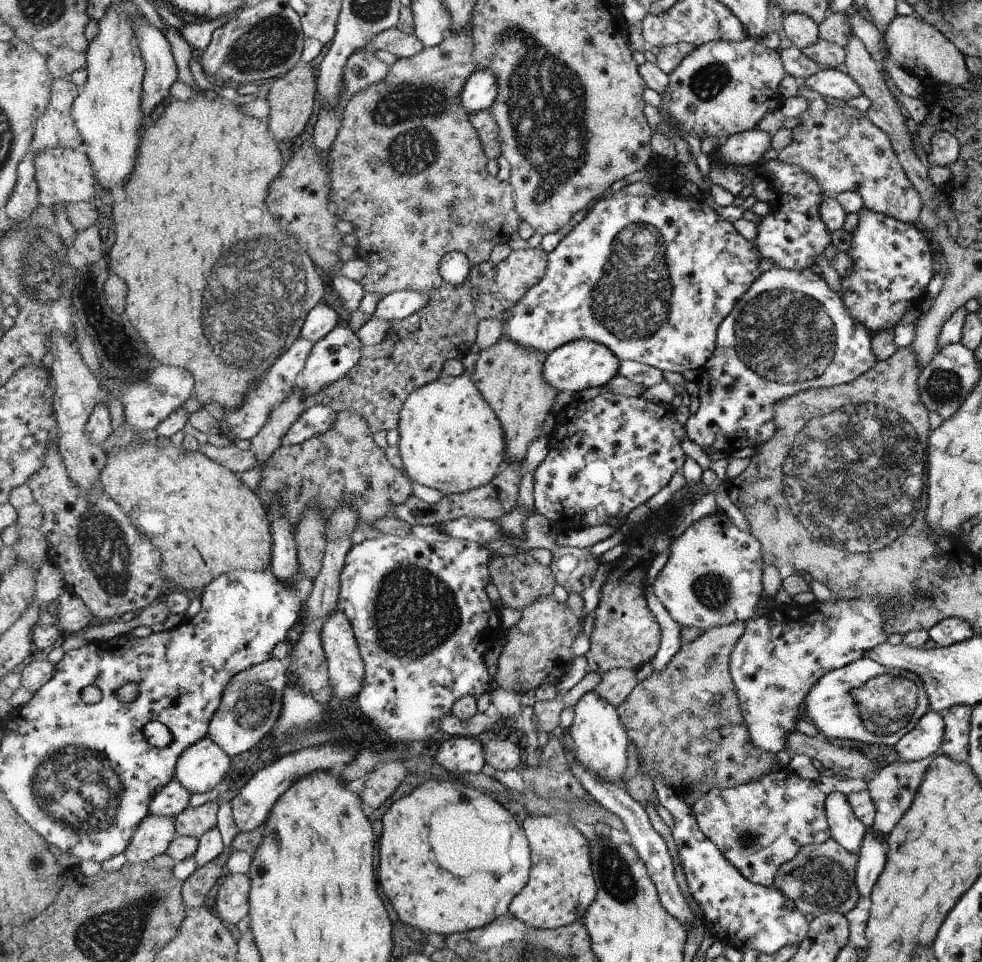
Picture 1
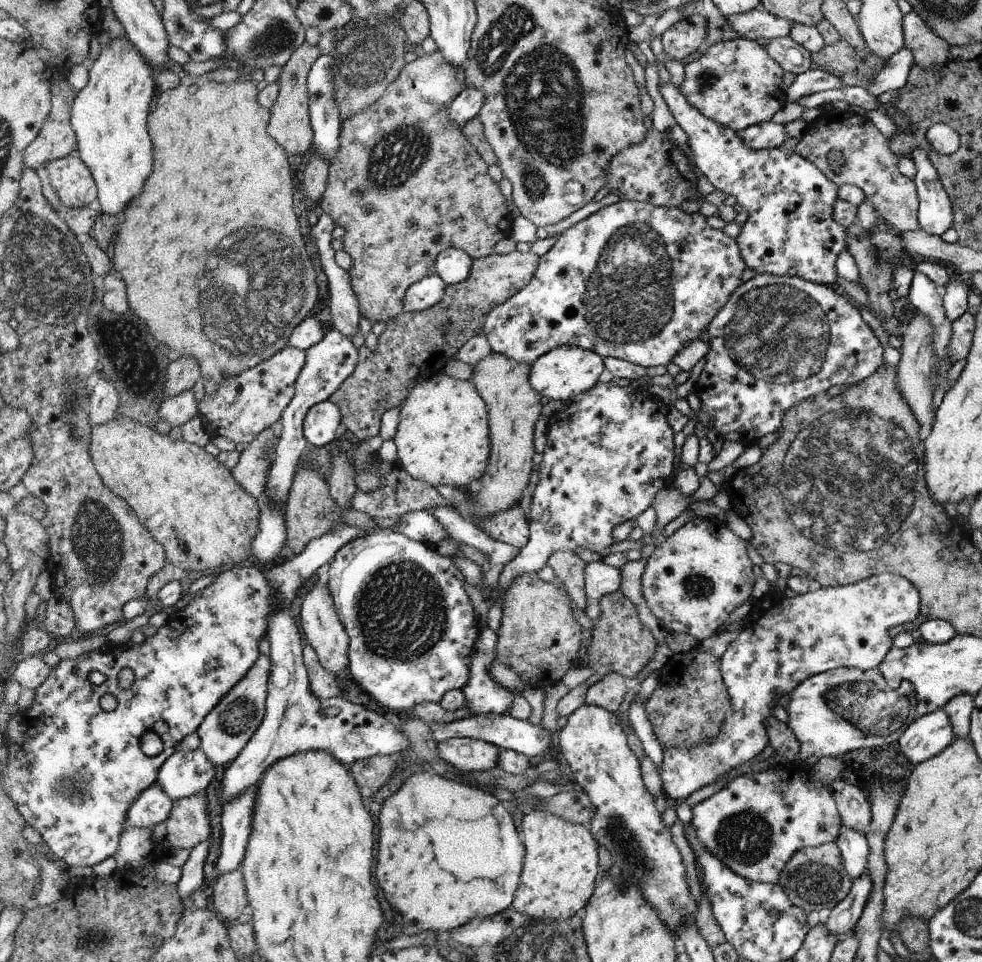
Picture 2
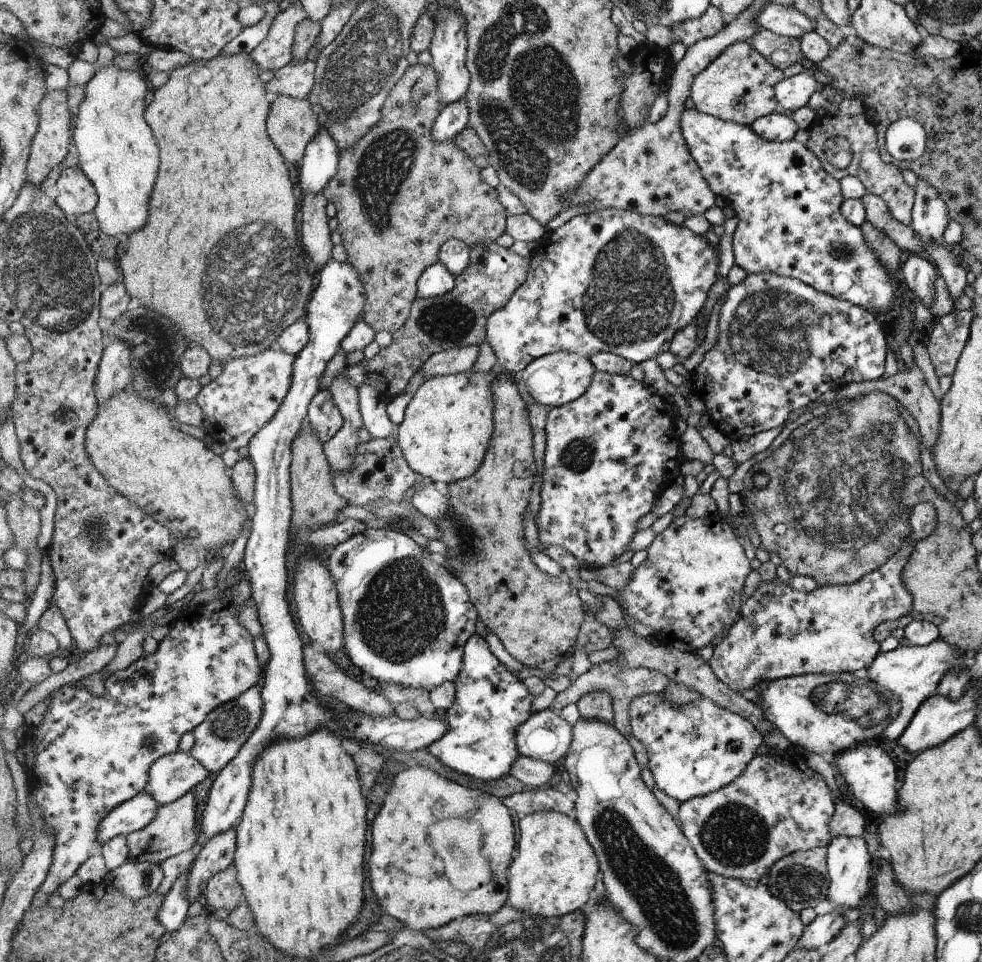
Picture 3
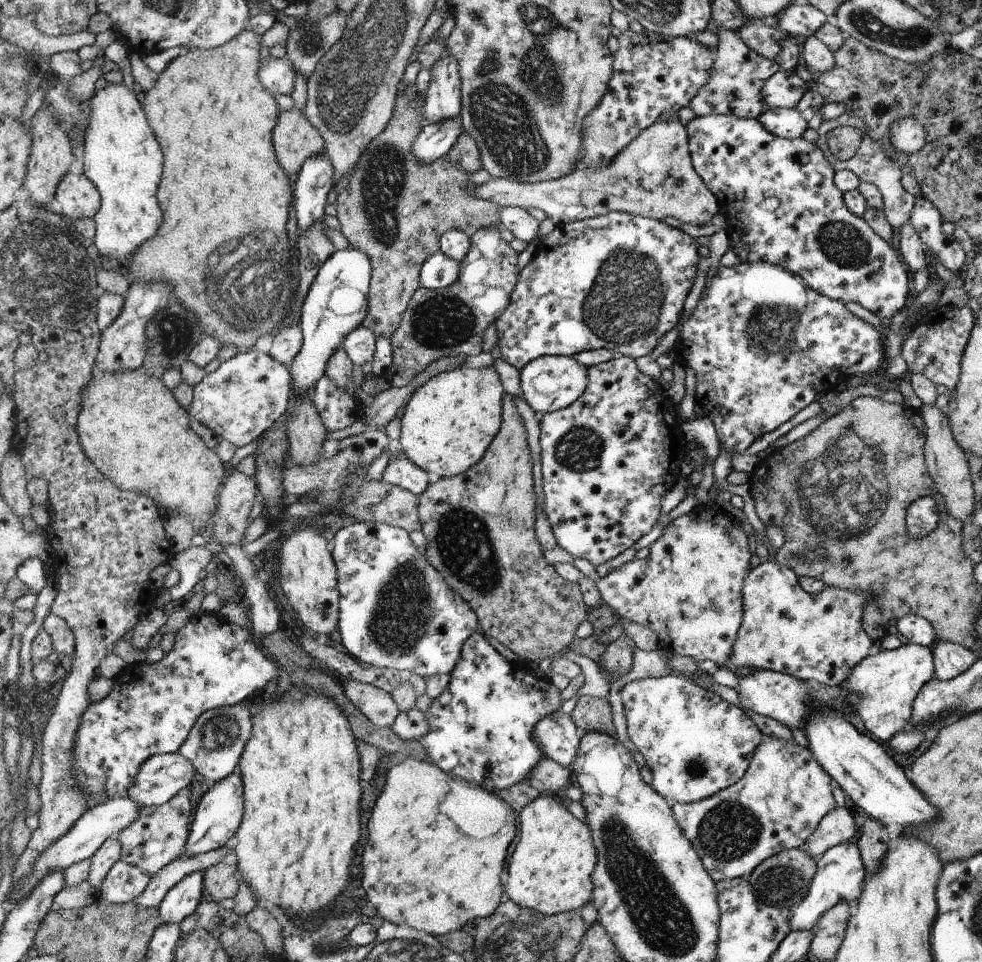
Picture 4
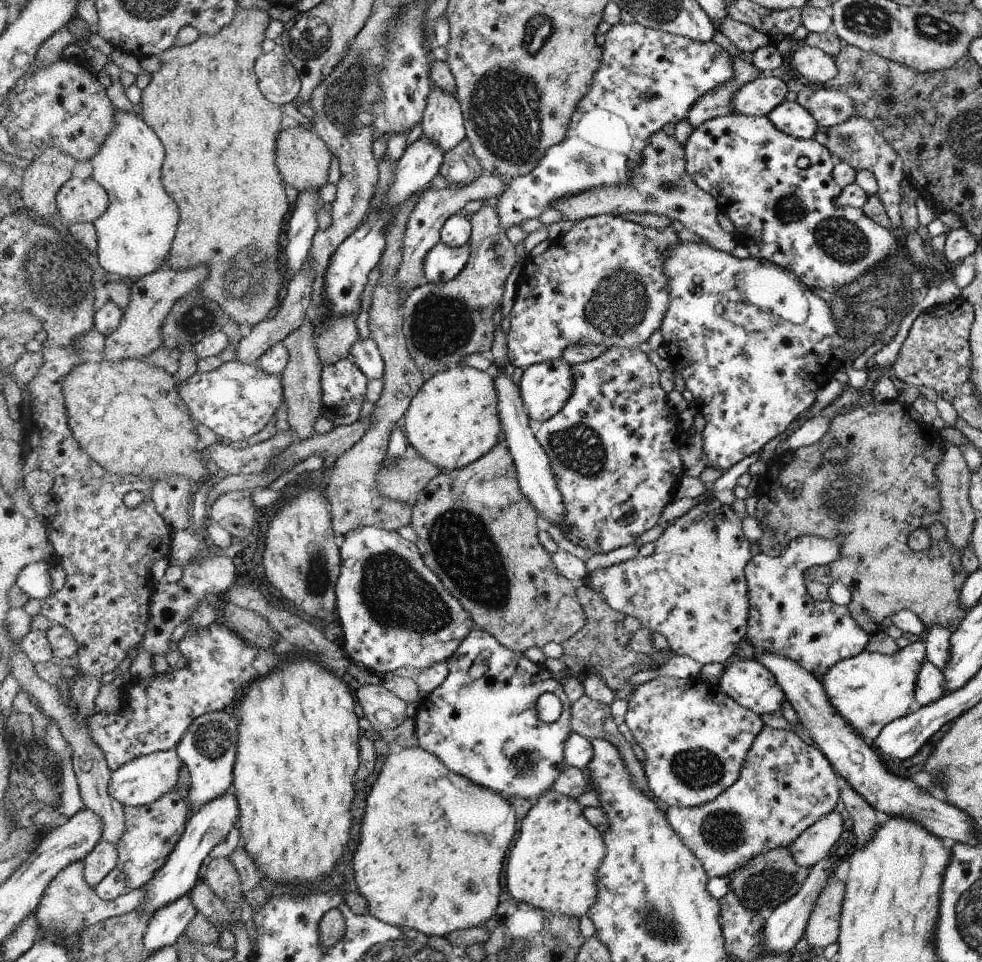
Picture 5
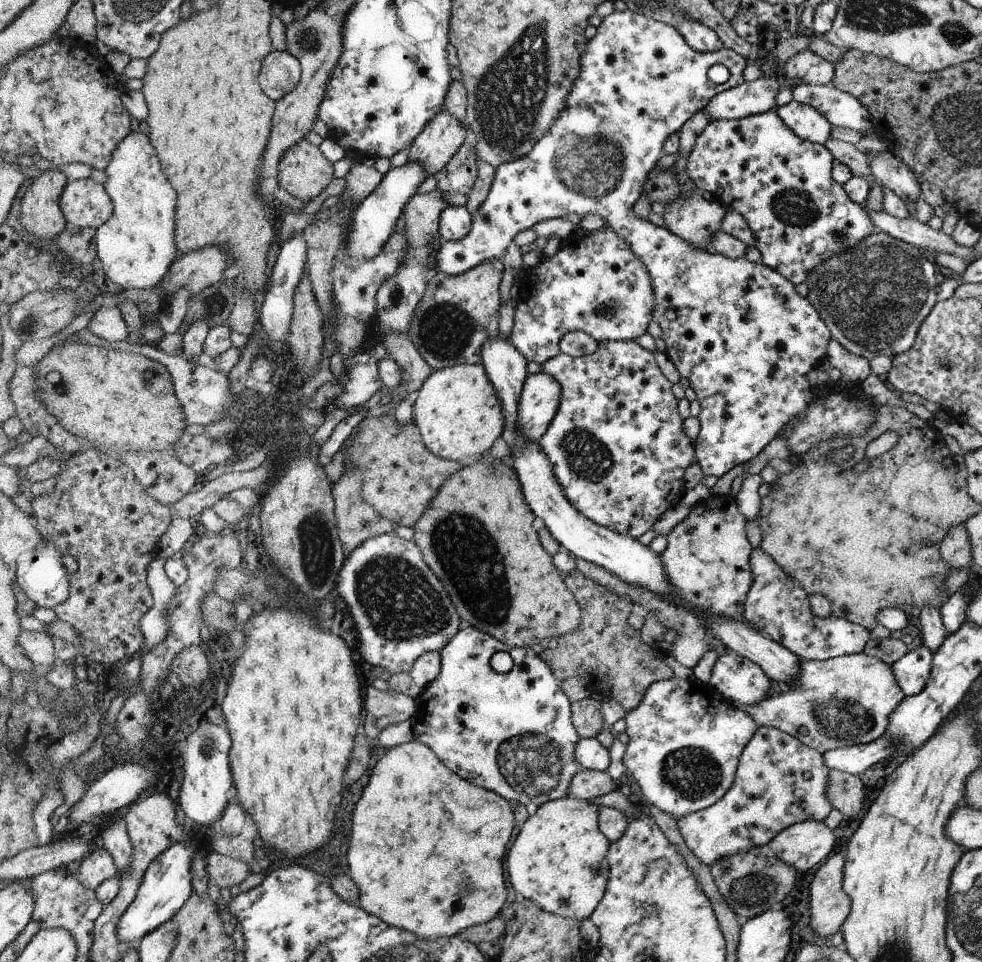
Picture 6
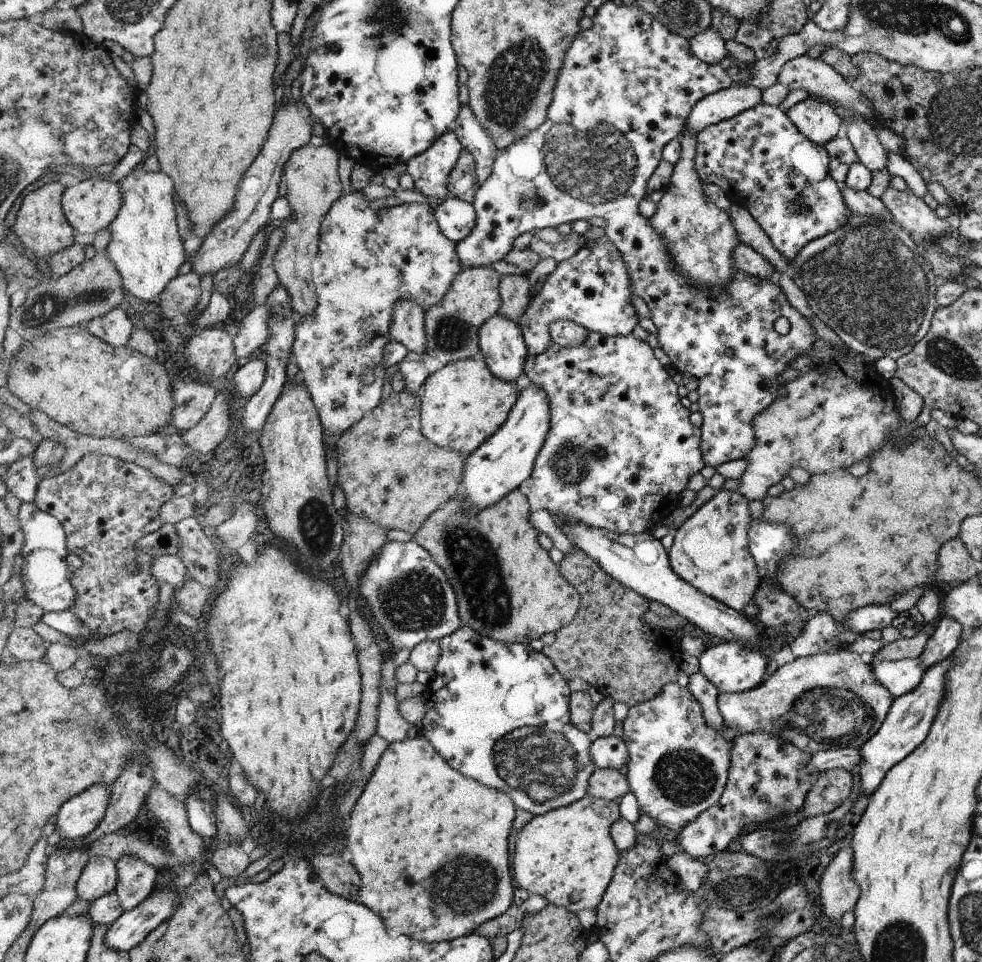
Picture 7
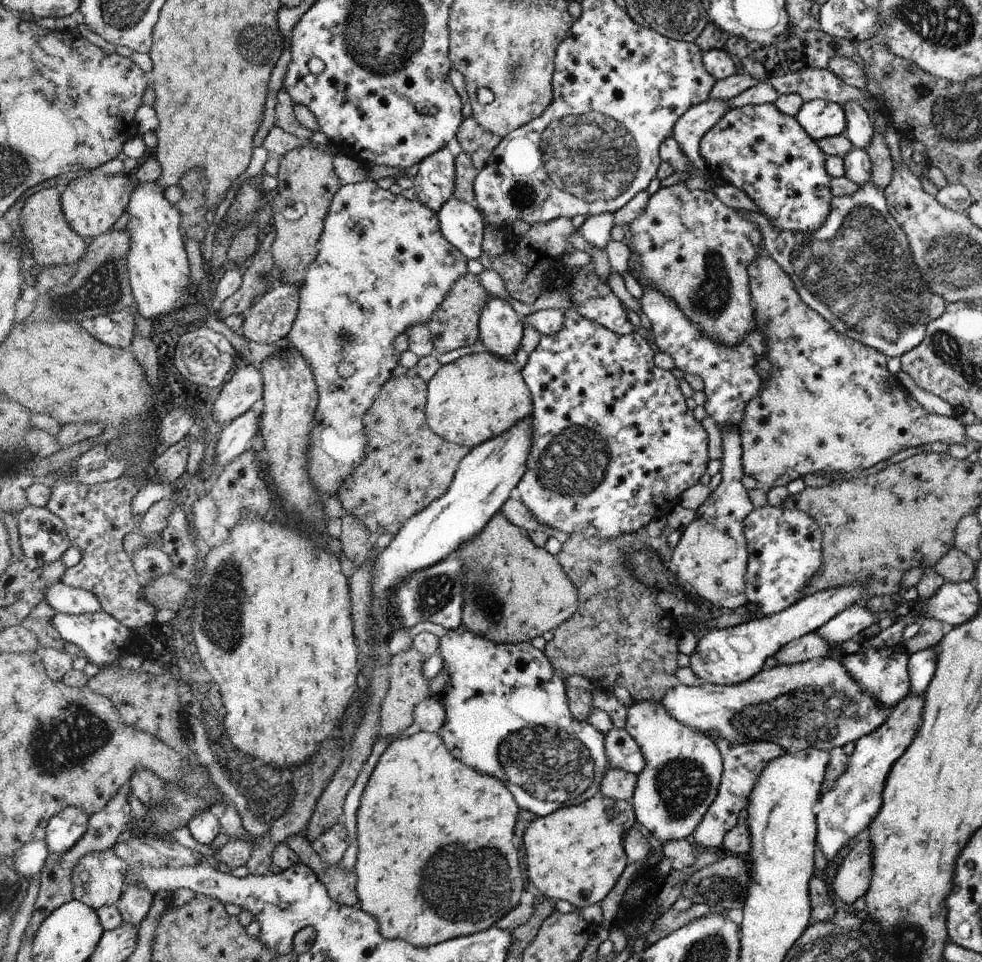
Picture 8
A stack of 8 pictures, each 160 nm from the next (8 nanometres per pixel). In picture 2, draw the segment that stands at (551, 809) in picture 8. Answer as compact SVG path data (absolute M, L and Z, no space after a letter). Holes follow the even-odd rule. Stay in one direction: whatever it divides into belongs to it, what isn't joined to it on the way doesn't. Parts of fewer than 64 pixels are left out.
M484 628L478 632L474 652L470 654L470 681L461 689L464 708L473 716L508 714L515 693L495 682L489 672L497 654L498 634ZM453 737L437 744L438 756L458 771L484 772L498 765L501 749L480 738Z

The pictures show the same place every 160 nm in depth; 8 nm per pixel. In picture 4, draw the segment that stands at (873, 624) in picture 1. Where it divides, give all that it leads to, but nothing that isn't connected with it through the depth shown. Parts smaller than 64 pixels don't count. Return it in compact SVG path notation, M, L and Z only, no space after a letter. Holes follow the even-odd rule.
M923 496L912 501L906 511L906 528L911 539L921 539L930 534L938 524L939 510L933 496ZM768 560L756 567L746 578L744 586L744 620L738 629L729 660L722 666L733 673L736 670L771 670L794 675L802 680L816 680L827 687L840 685L848 678L857 664L872 653L874 640L866 634L863 613L871 598L862 591L849 591L828 587L818 594L802 590L800 577L788 565ZM678 675L638 679L626 683L620 694L628 736L646 760L653 776L652 785L664 798L677 803L704 801L740 781L749 768L754 752L763 741L764 734L741 709Z

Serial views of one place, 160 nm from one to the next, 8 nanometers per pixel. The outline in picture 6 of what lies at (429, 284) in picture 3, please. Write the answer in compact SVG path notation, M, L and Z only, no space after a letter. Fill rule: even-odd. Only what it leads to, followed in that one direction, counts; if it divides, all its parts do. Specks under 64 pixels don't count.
M630 9L624 12L615 10L606 18L603 18L600 26L597 28L595 37L592 37L590 44L587 45L586 54L582 58L582 70L579 75L578 82L574 86L567 99L567 107L561 113L559 120L554 124L553 128L537 142L537 146L526 157L518 160L500 165L496 170L496 178L493 182L492 190L485 202L479 209L479 212L474 215L474 224L470 229L468 236L460 241L444 241L441 240L441 245L435 254L435 272L443 272L447 275L456 276L465 273L467 270L473 269L475 266L482 264L487 260L493 258L504 257L506 249L514 236L523 230L533 228L539 222L555 219L566 216L566 214L579 214L584 217L586 214L595 213L604 216L605 225L612 227L619 235L629 242L631 249L643 260L643 263L650 270L651 281L654 282L655 298L657 299L657 306L655 307L654 318L661 326L663 336L666 343L666 351L668 358L674 363L676 370L681 377L686 378L689 386L696 392L697 400L701 406L701 413L697 416L701 427L697 442L697 457L695 460L700 465L705 476L712 475L716 478L724 477L729 470L735 466L748 463L755 456L758 456L764 447L773 439L780 435L785 426L791 422L791 419L798 417L808 408L813 401L813 394L810 391L812 385L808 381L806 374L812 369L818 368L820 364L824 364L827 358L827 346L829 340L832 338L831 330L827 326L824 319L818 310L812 308L812 303L808 304L806 298L802 298L796 291L795 284L790 282L784 275L777 270L766 266L764 263L757 264L748 261L746 257L739 259L731 259L726 255L716 253L710 248L695 247L686 239L674 234L665 227L654 225L649 220L640 218L634 211L634 203L640 198L643 193L645 182L648 181L649 174L653 168L657 166L658 160L664 155L662 146L664 141L679 132L682 125L694 116L694 113L704 109L718 93L728 90L729 88L741 85L744 82L742 72L746 67L746 60L737 51L723 46L718 50L712 52L702 52L694 50L681 35L681 33L669 24L658 22L654 19L646 18L645 16L636 14ZM713 64L724 64L728 68L730 77L725 83L715 84L706 75L708 68Z

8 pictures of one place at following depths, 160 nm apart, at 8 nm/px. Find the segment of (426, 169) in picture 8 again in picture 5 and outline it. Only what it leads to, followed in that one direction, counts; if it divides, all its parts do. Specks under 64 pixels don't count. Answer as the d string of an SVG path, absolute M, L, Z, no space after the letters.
M433 86L421 118L422 137L429 138L443 150L456 146L465 136L465 115L456 95Z

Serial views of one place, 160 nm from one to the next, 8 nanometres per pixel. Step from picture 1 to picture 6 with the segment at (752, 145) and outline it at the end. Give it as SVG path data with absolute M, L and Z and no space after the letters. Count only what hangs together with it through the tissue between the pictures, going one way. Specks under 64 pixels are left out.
M792 100L775 110L798 138L821 145L830 138L830 122L812 106Z

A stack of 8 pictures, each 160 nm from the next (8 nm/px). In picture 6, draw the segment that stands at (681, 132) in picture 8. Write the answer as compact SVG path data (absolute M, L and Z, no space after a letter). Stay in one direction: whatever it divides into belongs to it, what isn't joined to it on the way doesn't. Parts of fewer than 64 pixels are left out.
M770 73L754 81L744 81L741 85L718 93L705 107L714 119L741 119L747 116L765 113L777 107L776 95L781 87L781 77Z

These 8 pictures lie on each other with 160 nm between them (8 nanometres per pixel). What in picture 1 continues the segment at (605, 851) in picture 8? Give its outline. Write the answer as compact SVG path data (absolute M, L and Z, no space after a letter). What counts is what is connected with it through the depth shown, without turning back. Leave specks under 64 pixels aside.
M528 814L526 820L523 821L524 823L524 831L526 832L526 839L529 842L529 847L532 848L532 862L533 867L529 873L529 882L526 884L525 889L521 891L513 899L513 905L509 907L509 915L518 918L519 921L525 923L526 926L531 928L542 928L542 929L556 929L561 928L565 925L570 925L572 922L577 922L578 920L582 920L585 915L589 911L589 907L593 905L596 901L596 880L594 879L594 872L593 872L593 859L592 854L590 854L590 850L588 850L588 840L580 834L580 830L576 830L572 824L568 824L568 822L564 822L564 820L556 820L556 817L550 817L547 815L535 815L535 814Z

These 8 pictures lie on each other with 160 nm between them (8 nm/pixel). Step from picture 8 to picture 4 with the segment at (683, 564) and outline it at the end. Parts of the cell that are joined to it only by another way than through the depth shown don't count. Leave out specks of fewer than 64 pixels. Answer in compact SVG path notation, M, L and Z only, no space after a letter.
M702 505L694 508L687 514L674 519L664 528L662 535L649 546L649 555L644 559L634 559L626 563L623 567L609 572L602 577L596 584L600 591L604 604L616 610L621 618L626 618L632 622L648 626L650 630L656 632L659 638L660 648L665 652L682 655L685 657L694 657L697 661L712 660L718 667L722 667L729 660L730 653L733 650L734 641L737 640L738 629L741 628L741 622L744 620L744 586L746 578L750 572L750 560L752 554L748 552L748 544L746 544L746 534L740 528L740 521L732 515L726 514L722 508L715 505L716 509L716 526L714 526L714 508Z

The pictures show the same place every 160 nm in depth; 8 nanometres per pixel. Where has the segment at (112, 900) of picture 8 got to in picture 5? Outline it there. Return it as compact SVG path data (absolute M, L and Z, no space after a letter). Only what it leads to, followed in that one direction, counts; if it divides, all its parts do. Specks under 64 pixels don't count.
M102 840L85 858L87 881L96 888L119 866L120 851L117 844Z

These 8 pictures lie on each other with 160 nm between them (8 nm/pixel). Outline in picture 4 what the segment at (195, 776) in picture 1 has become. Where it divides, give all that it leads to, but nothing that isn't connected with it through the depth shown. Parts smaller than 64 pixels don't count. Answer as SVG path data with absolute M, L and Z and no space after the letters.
M182 752L157 755L142 765L141 773L128 796L146 807L165 805L190 789L196 771Z

